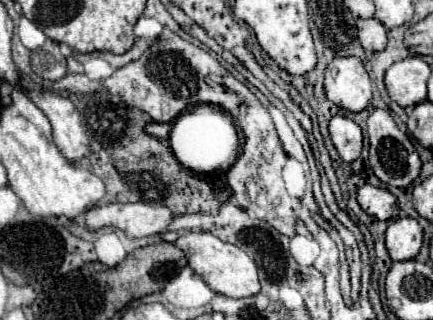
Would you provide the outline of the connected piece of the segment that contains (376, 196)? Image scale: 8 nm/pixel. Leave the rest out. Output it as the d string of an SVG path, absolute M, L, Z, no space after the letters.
M363 185L357 191L357 203L363 207L363 211L375 219L387 221L391 217L397 217L399 213L399 203L397 197L383 187L373 187L373 185Z

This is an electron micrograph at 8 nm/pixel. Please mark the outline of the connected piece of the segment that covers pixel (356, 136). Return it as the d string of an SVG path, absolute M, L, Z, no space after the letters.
M333 115L333 119L329 121L329 135L343 161L351 163L361 155L363 133L353 119L343 115Z

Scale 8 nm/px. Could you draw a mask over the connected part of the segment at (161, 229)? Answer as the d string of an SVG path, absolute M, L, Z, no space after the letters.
M111 203L111 205L97 205L85 213L85 227L101 229L101 227L117 227L127 233L127 237L149 237L157 233L165 233L169 223L173 221L173 211L165 205L155 203Z

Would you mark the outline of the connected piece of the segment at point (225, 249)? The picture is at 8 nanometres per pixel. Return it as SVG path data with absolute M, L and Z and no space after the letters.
M187 231L181 233L179 239L175 241L177 247L181 247L189 259L189 267L201 275L205 279L205 283L221 295L227 295L231 299L241 299L241 297L253 297L261 291L261 283L259 283L259 273L257 273L257 265L255 261L237 245L225 243L219 237L215 237L213 233L205 233L205 231Z

